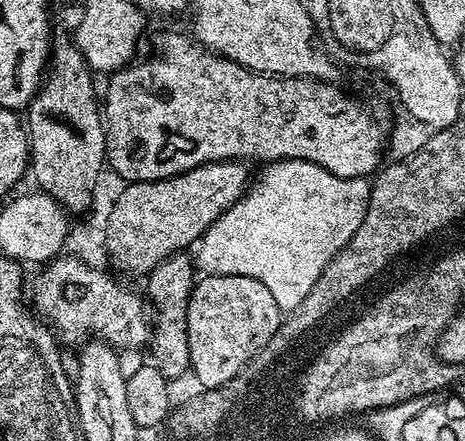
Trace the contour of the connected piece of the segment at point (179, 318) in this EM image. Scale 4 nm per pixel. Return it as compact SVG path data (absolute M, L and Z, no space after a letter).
M189 252L174 253L164 259L148 275L145 296L154 304L152 313L152 345L154 341L153 364L167 379L182 379L190 369L188 351L188 303L196 284L196 265Z

